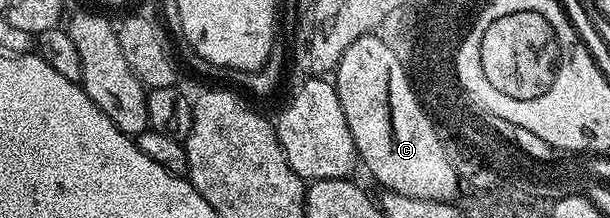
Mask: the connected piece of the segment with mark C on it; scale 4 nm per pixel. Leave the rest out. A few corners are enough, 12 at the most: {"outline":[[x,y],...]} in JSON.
{"outline":[[391,44],[334,70],[361,166],[387,192],[462,185]]}

